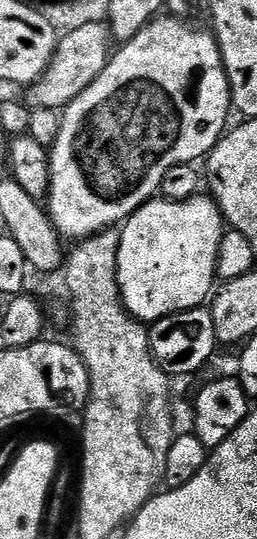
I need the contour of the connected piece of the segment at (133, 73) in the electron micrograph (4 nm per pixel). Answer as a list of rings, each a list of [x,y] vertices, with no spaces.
[[[157,16],[145,29],[138,31],[138,35],[134,35],[134,39],[123,42],[119,46],[120,50],[117,53],[115,50],[109,56],[108,65],[102,71],[102,75],[98,75],[98,79],[94,79],[94,83],[90,83],[90,87],[86,87],[86,91],[82,91],[82,95],[78,95],[63,109],[58,127],[58,139],[52,144],[50,150],[52,174],[50,175],[46,208],[48,214],[52,216],[56,230],[65,238],[92,237],[96,233],[102,232],[103,229],[110,229],[127,221],[147,201],[153,200],[159,194],[162,178],[166,175],[166,171],[170,171],[170,167],[178,167],[178,163],[190,165],[199,162],[199,157],[200,160],[207,158],[208,154],[212,152],[212,148],[224,136],[226,113],[230,111],[233,104],[232,92],[228,90],[228,76],[224,70],[224,61],[220,57],[220,49],[216,46],[215,36],[211,32],[203,33],[202,30],[195,29],[196,27],[195,24],[181,21],[179,17]]]

